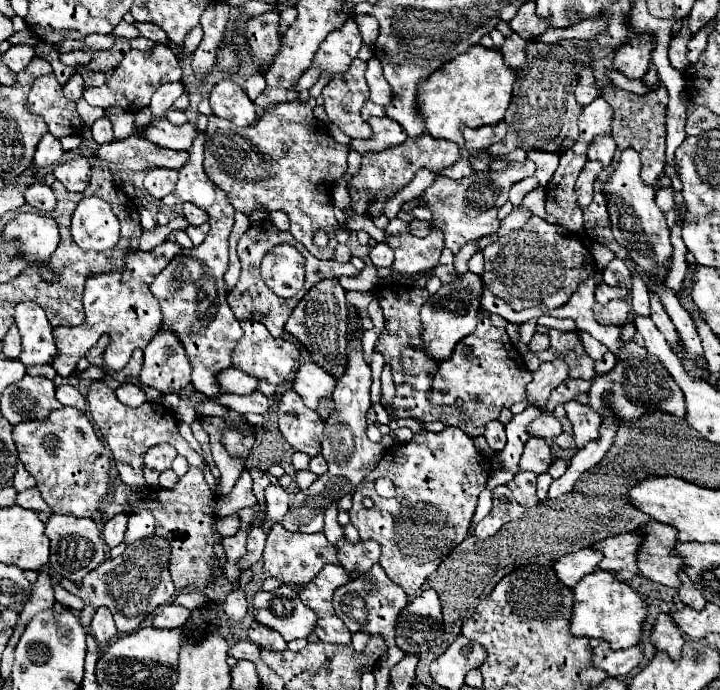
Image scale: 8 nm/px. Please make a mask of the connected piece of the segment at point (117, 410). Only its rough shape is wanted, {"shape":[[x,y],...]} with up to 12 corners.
{"shape":[[98,380],[86,400],[120,480],[148,488],[144,454],[172,444],[190,466],[202,456],[180,436],[176,412],[130,408]]}

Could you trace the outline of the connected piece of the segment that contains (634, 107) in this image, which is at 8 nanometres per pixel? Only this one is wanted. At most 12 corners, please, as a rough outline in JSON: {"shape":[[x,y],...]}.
{"shape":[[602,88],[614,108],[612,138],[634,148],[644,184],[664,170],[668,92]]}

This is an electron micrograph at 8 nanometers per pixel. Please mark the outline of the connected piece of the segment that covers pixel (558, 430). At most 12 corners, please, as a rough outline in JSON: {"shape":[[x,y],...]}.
{"shape":[[540,414],[530,426],[530,436],[556,438],[562,424],[548,414]]}

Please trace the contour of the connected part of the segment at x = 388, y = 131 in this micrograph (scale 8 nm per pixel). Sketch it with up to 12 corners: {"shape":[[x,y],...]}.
{"shape":[[372,116],[372,140],[352,140],[360,154],[384,150],[408,138],[388,116]]}

